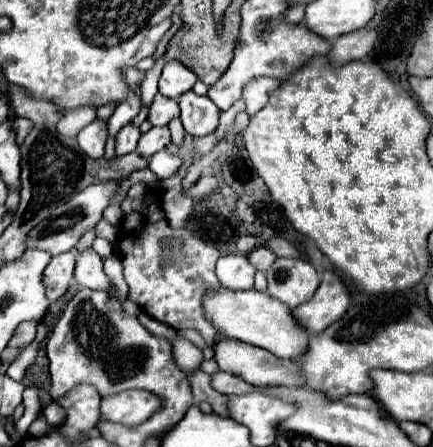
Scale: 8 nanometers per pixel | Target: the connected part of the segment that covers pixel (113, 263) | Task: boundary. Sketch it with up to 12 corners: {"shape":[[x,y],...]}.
{"shape":[[117,255],[103,259],[105,275],[121,299],[129,295],[123,263]]}

